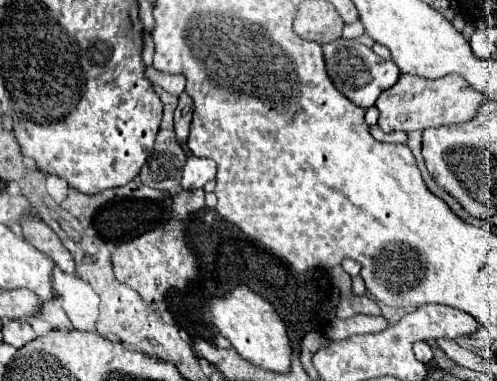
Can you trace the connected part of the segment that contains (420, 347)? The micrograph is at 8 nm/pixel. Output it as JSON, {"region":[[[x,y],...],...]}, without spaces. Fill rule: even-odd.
{"region":[[[415,342],[415,344],[413,344],[413,352],[415,352],[417,360],[423,362],[423,364],[429,364],[431,358],[433,358],[433,352],[431,352],[429,344],[425,344],[425,342]]]}

